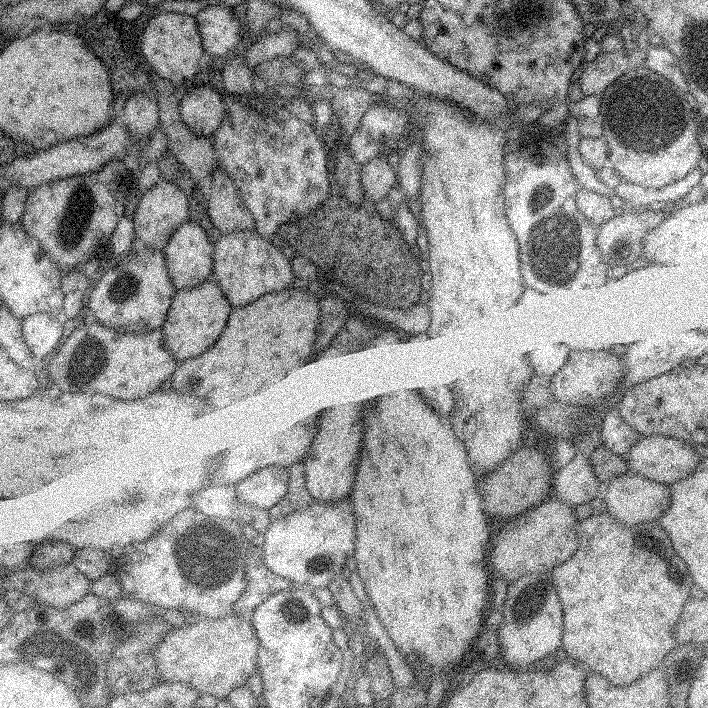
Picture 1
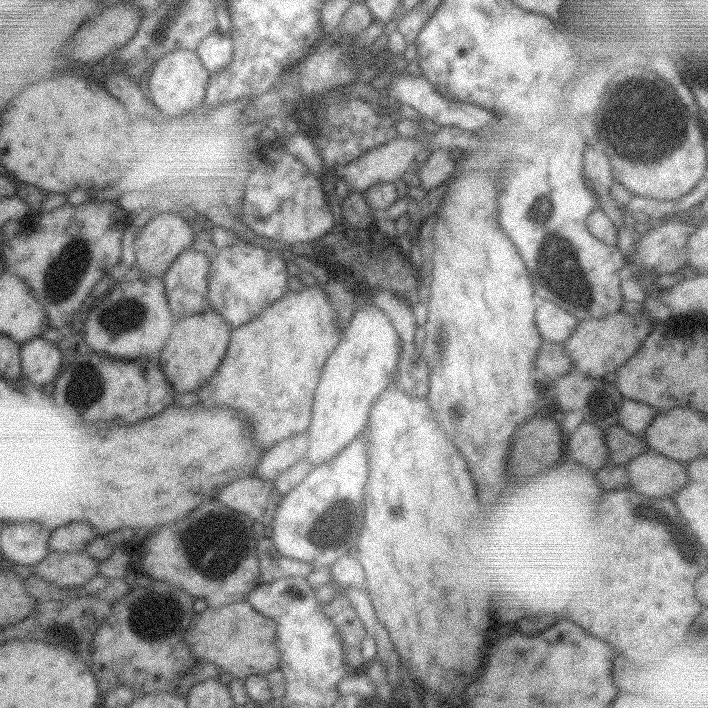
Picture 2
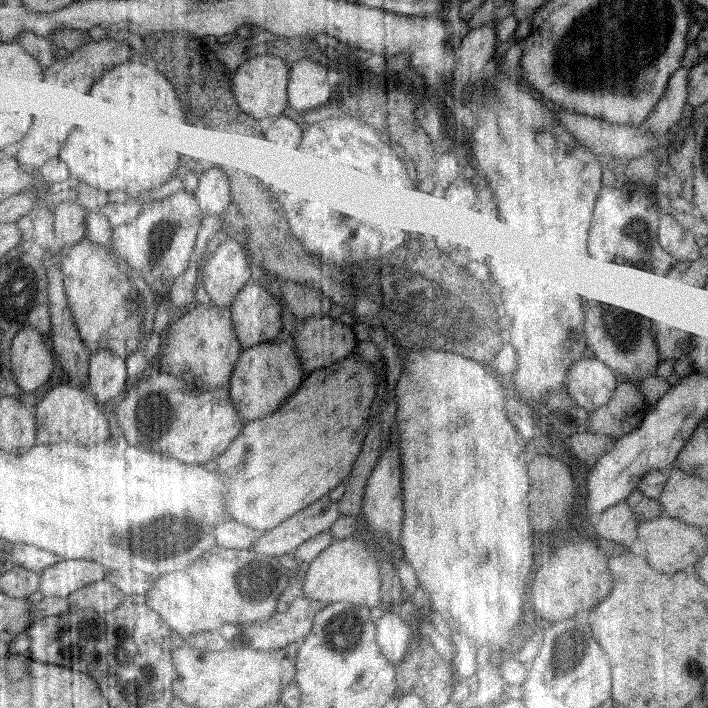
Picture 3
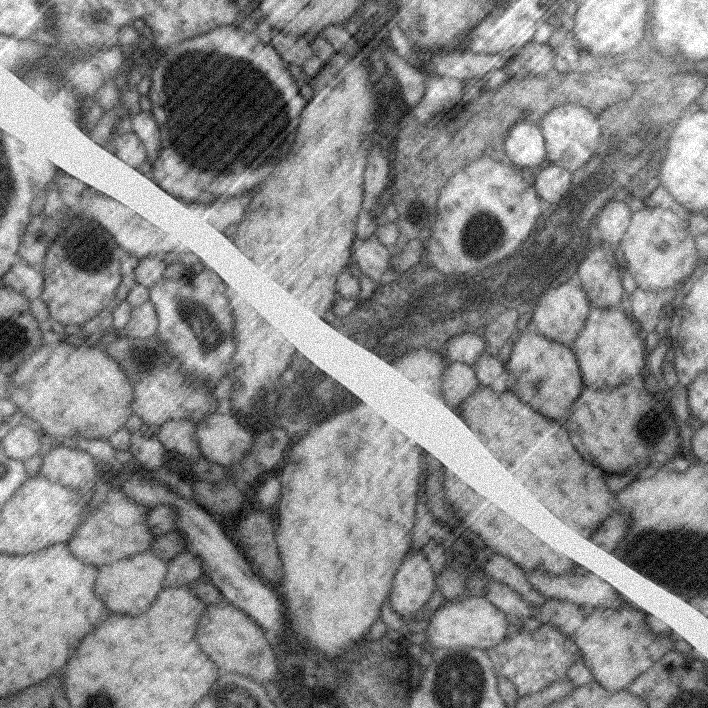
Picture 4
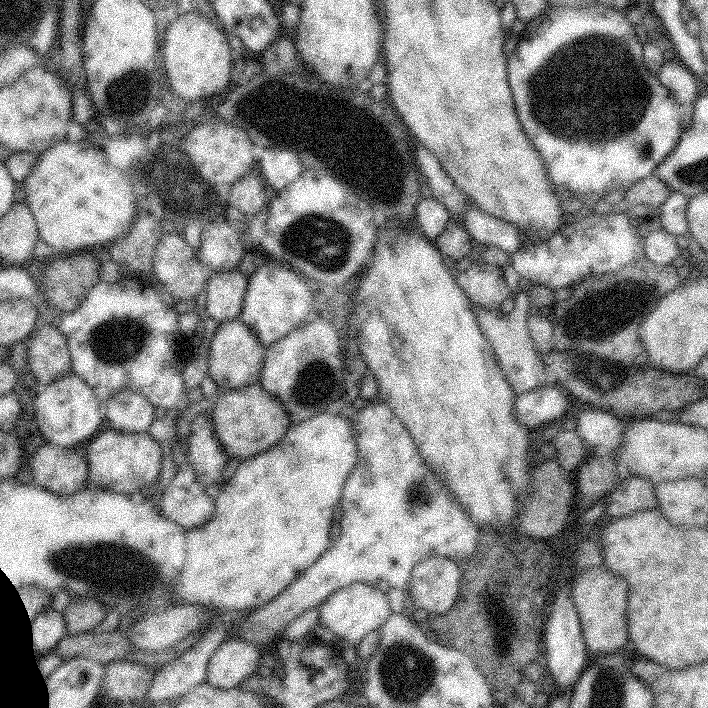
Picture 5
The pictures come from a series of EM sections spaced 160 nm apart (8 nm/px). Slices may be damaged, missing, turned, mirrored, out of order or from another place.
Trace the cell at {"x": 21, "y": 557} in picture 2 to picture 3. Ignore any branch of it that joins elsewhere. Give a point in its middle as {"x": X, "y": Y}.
{"x": 32, "y": 557}

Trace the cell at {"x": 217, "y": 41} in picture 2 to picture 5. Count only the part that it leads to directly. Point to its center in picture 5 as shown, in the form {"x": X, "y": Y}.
{"x": 281, "y": 167}

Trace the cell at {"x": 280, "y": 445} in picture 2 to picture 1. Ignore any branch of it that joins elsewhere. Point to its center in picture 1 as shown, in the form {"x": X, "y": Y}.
{"x": 261, "y": 491}

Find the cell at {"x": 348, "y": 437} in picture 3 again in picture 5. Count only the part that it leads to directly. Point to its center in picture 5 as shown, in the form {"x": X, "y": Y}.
{"x": 273, "y": 520}

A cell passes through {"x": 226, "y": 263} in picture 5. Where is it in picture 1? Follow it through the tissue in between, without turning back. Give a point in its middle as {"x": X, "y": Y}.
{"x": 141, "y": 113}

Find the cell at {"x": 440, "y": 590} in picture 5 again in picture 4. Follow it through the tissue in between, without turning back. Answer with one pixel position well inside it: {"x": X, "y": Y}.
{"x": 414, "y": 582}

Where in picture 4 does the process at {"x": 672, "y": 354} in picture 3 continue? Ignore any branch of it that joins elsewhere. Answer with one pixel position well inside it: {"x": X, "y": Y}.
{"x": 163, "y": 392}

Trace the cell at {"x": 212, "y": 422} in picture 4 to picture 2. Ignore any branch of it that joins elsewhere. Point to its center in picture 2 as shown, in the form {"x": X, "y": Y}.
{"x": 555, "y": 325}

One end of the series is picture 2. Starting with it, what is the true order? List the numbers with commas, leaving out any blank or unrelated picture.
2, 1, 3, 4, 5

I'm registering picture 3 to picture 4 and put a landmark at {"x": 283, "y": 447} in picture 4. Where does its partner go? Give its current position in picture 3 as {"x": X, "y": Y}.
{"x": 518, "y": 388}

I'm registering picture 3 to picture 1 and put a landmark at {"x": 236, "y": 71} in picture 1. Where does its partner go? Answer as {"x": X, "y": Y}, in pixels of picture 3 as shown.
{"x": 326, "y": 109}

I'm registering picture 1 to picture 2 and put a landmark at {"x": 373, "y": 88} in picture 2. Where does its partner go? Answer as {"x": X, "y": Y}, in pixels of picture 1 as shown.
{"x": 372, "y": 56}

